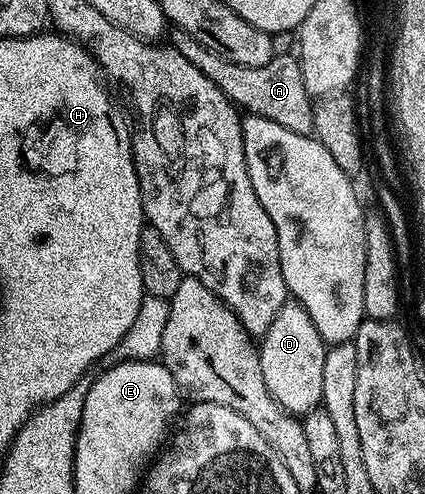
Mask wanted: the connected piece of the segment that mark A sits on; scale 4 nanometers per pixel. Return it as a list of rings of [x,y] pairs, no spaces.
[[[175,29],[170,35],[170,42],[181,53],[181,57],[197,65],[197,69],[201,69],[201,73],[205,73],[205,77],[209,77],[209,81],[213,81],[213,85],[217,85],[217,89],[221,89],[224,97],[230,99],[236,108],[242,109],[248,115],[269,117],[269,121],[277,121],[277,125],[285,125],[285,129],[293,133],[312,134],[307,128],[307,110],[313,106],[313,97],[305,89],[305,77],[294,54],[274,55],[260,67],[237,65],[223,55],[218,55],[216,51],[205,49],[205,45],[189,37],[189,33]]]

